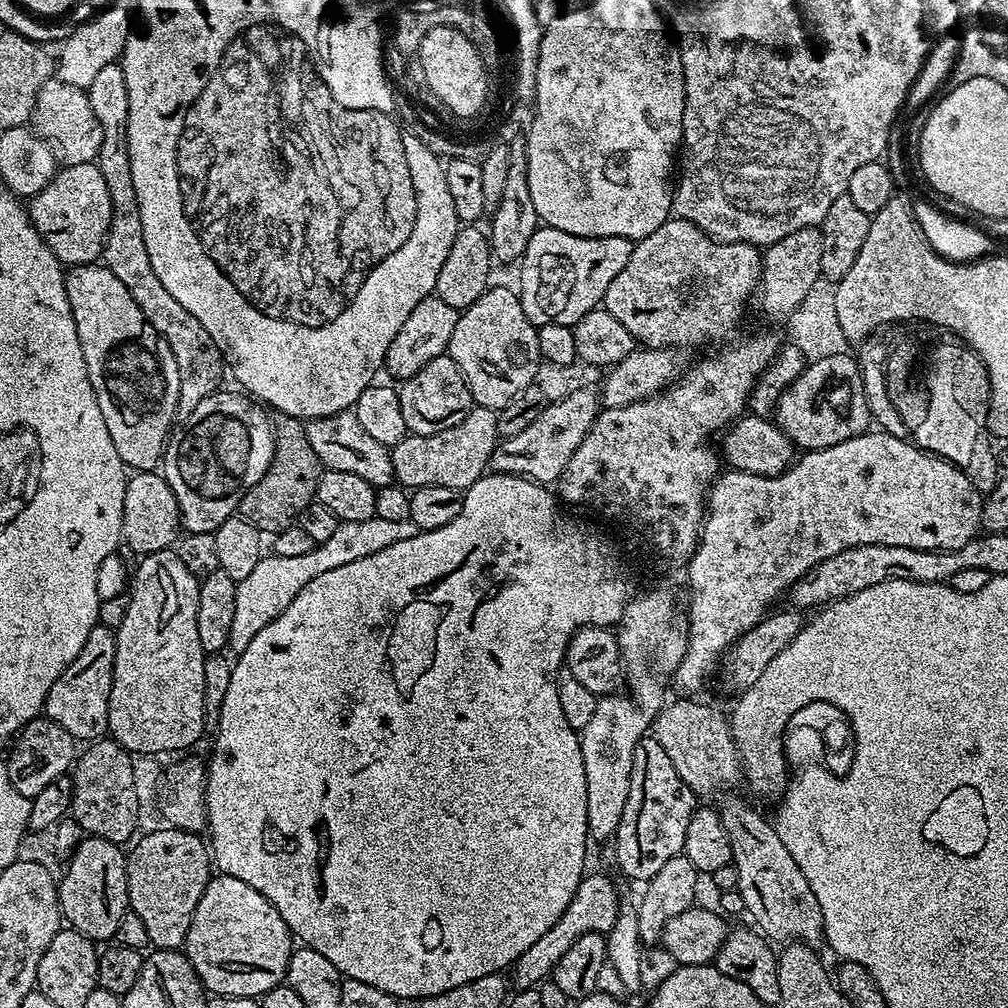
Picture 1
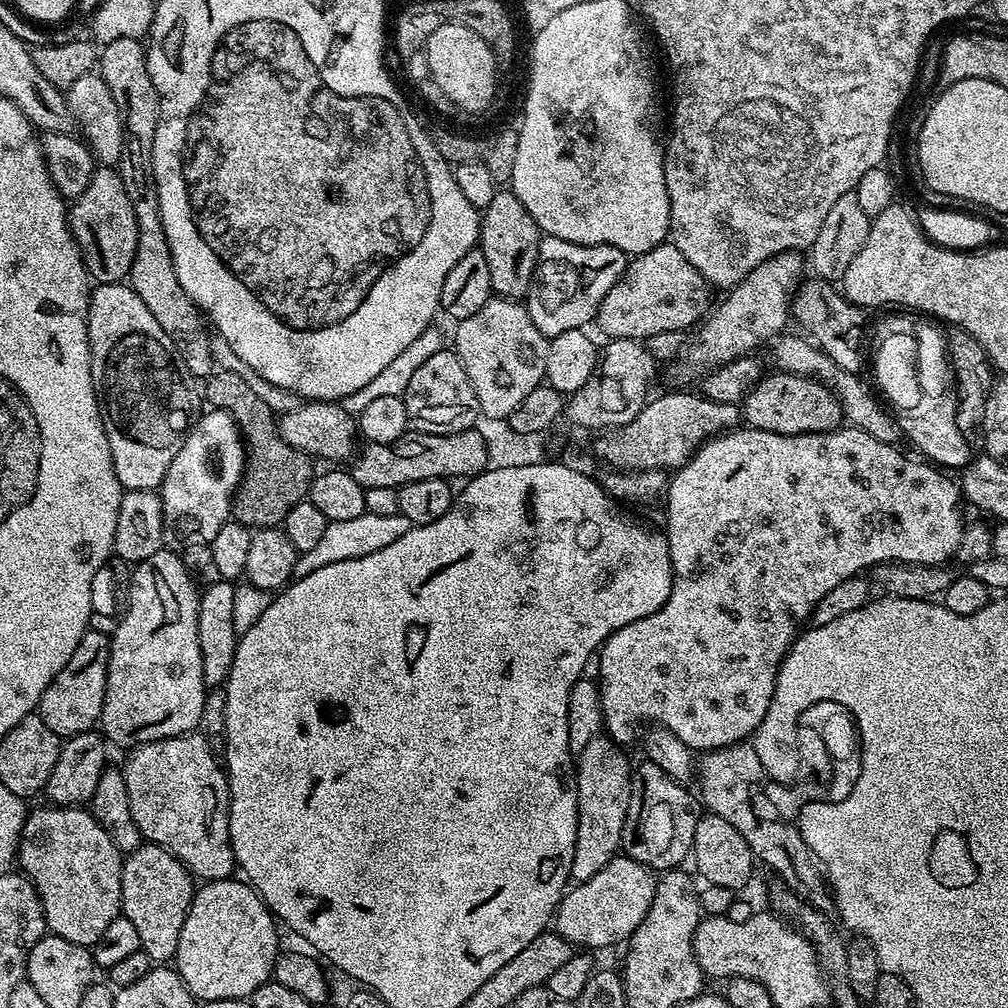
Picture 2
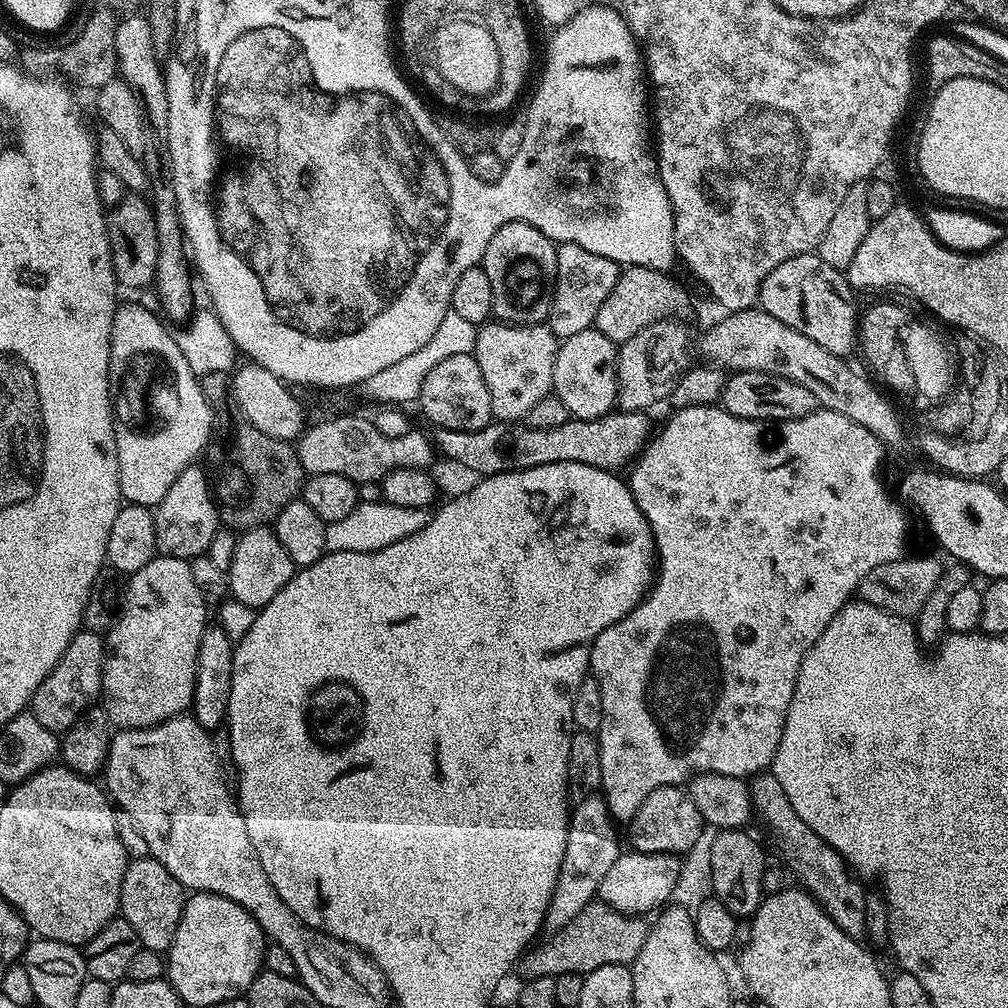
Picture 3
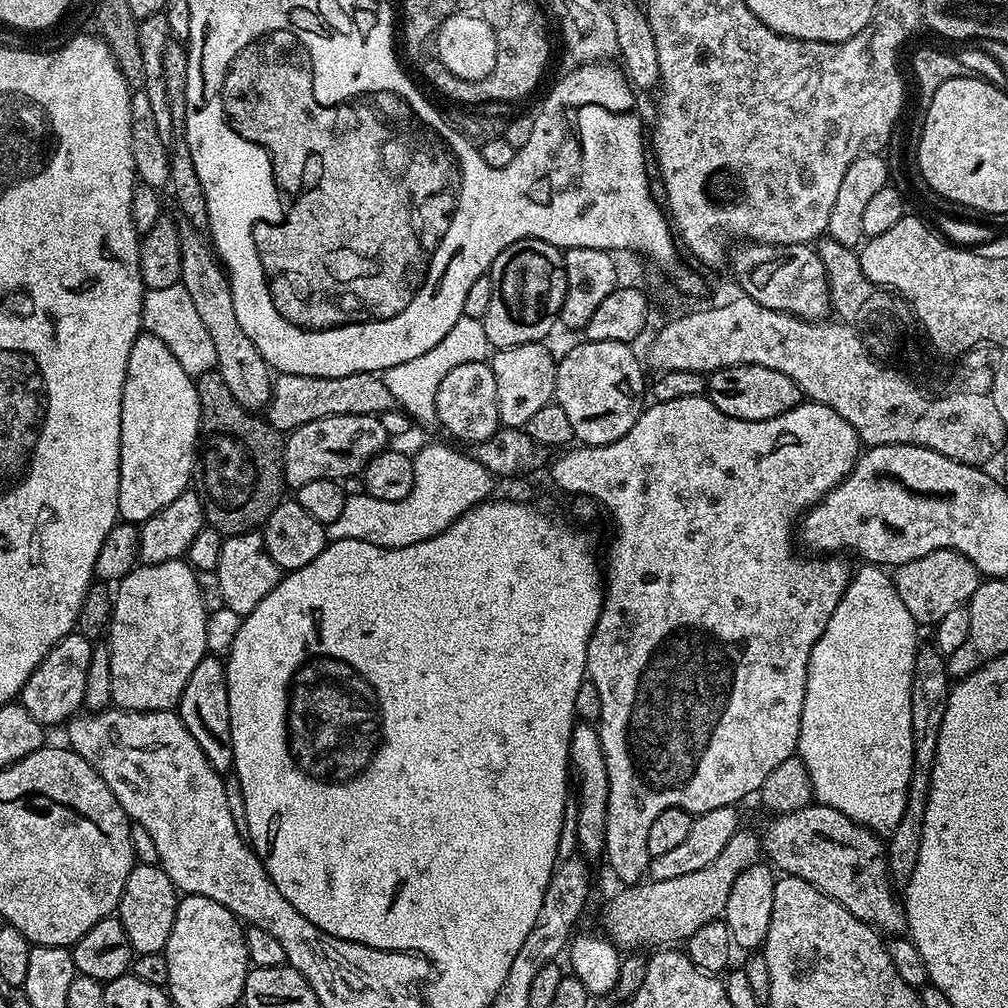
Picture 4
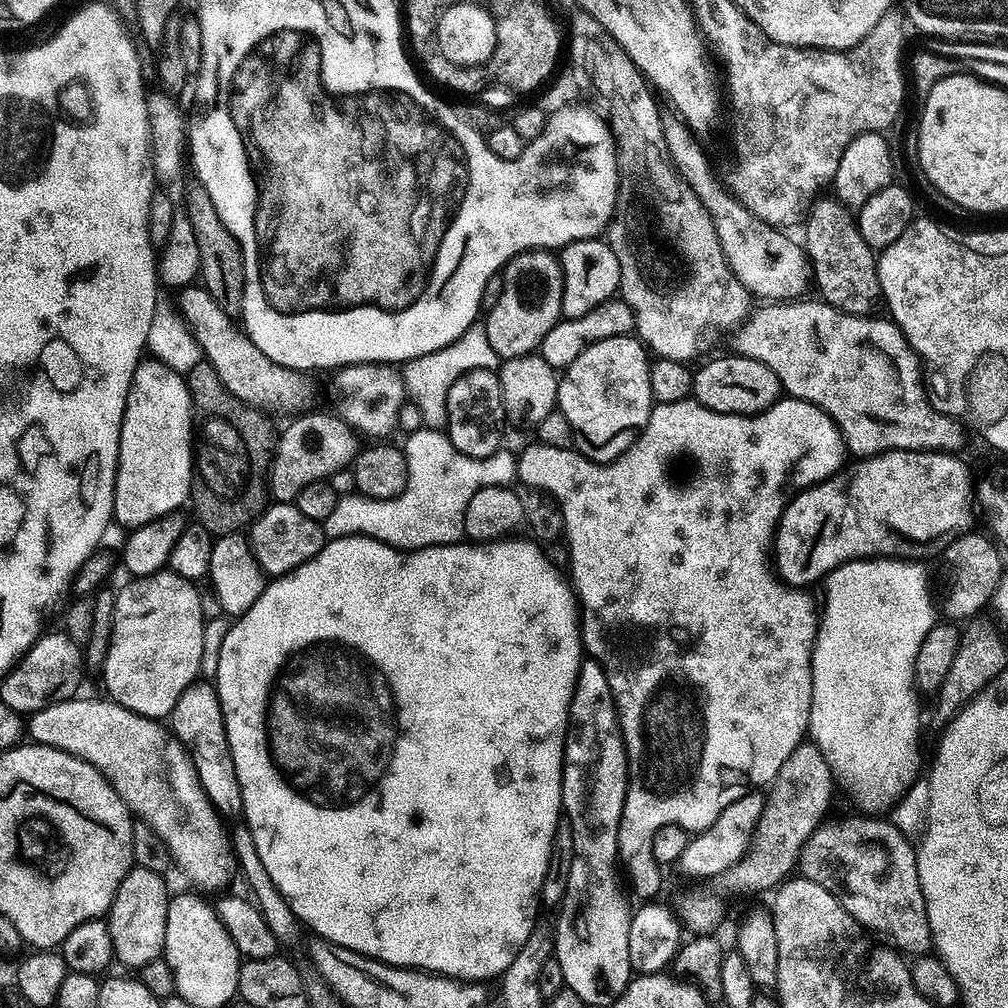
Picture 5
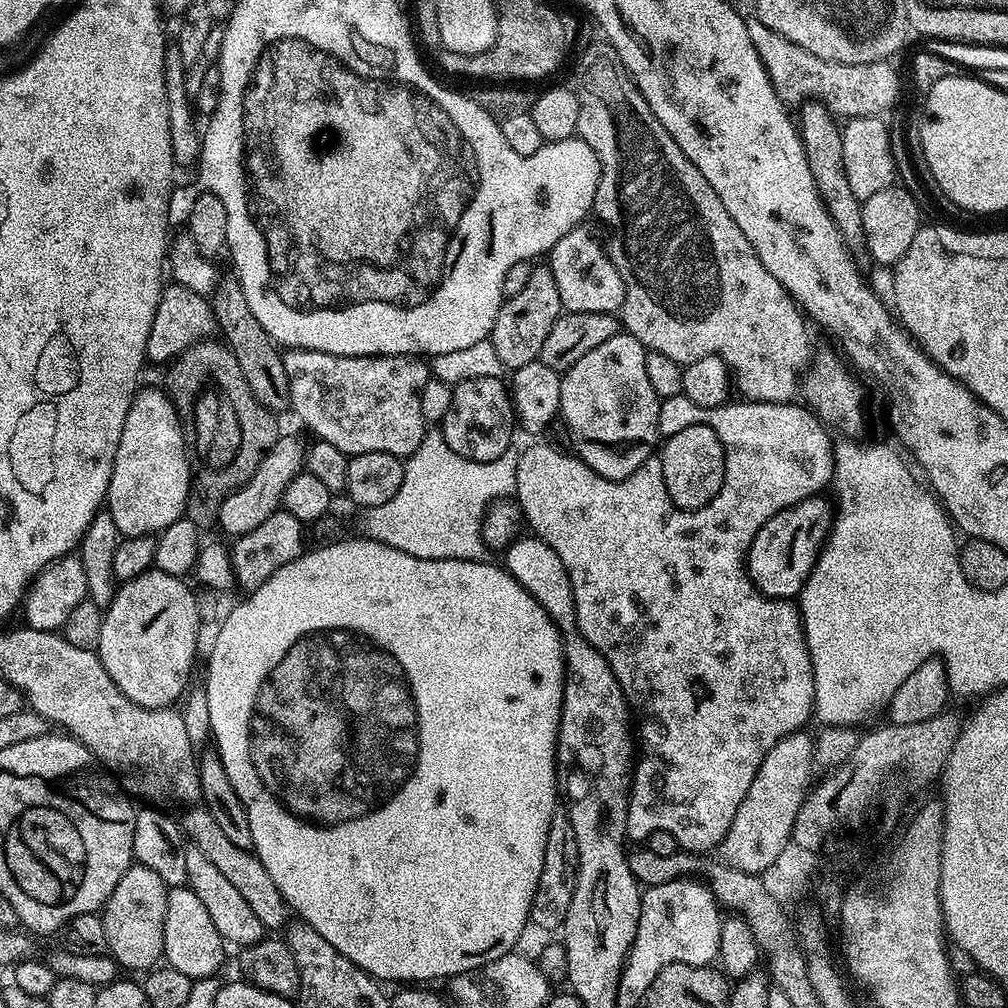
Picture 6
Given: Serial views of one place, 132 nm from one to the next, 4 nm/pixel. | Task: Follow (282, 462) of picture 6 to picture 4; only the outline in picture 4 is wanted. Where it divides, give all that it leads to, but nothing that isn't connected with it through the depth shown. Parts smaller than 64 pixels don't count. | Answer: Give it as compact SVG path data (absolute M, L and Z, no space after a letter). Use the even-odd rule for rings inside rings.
M331 416L318 418L318 422L306 422L306 426L298 426L287 433L284 442L284 482L289 489L301 488L306 482L314 482L318 478L342 481L348 476L359 476L364 467L379 452L389 447L390 438L383 428L379 416Z

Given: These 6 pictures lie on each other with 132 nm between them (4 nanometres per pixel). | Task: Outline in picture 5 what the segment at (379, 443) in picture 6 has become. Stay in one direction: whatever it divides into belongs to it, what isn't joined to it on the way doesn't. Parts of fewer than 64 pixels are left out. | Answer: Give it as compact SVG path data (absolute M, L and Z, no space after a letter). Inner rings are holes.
M391 363L386 364L349 364L347 368L335 369L332 380L332 396L336 404L341 408L342 419L352 428L352 431L361 437L388 438L393 431L399 429L399 414L406 403L406 391L404 389L404 373L399 367Z

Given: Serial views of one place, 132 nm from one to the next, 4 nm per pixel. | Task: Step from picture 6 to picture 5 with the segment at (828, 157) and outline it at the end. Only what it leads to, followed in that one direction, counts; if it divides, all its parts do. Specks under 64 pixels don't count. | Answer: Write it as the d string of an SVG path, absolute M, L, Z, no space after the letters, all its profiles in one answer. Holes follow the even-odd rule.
M839 199L812 201L804 224L802 247L808 254L810 276L817 288L819 299L825 304L834 306L839 312L867 316L873 310L876 300L881 299L878 270L876 269L877 253L866 246L860 227L856 225L856 216L840 203Z

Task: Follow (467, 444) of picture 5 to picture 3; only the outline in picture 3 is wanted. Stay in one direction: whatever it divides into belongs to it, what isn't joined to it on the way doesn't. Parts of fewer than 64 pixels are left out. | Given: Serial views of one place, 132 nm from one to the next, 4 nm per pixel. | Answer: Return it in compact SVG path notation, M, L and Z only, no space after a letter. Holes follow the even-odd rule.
M454 354L454 358L438 362L438 366L426 374L426 382L422 382L418 407L436 428L469 432L493 423L490 390L486 390L486 378L482 378L482 366L478 366L475 355Z

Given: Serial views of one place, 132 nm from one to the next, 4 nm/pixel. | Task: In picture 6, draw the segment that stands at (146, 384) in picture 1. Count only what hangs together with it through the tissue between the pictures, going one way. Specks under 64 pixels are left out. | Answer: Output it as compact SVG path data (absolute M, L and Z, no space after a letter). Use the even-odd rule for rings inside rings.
M141 387L126 414L126 426L122 426L122 438L118 442L116 462L112 466L106 497L106 510L114 518L114 526L118 526L121 537L152 536L181 519L190 503L188 484L190 488L190 456L186 451L186 433L172 399L167 391Z

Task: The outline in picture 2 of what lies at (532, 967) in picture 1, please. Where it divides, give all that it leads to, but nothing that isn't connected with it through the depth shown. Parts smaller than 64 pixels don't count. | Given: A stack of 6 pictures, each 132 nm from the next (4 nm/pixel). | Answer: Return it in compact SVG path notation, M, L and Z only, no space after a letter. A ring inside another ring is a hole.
M618 854L605 868L598 870L594 878L573 883L565 891L556 907L554 931L566 943L588 950L623 945L634 934L634 930L642 926L646 910L650 910L650 902L654 902L656 882L653 869L629 856Z

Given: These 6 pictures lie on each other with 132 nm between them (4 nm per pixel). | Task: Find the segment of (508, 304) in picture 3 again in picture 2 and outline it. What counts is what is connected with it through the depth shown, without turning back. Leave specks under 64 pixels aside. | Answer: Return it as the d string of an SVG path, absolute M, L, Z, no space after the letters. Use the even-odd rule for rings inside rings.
M498 190L494 194L494 199L490 201L490 206L486 206L482 210L480 238L478 241L478 250L486 258L486 263L490 266L492 291L497 297L515 301L527 297L528 288L532 285L532 275L536 272L541 239L540 227L536 225L534 218L526 210L526 206L522 206L520 199L511 190Z

